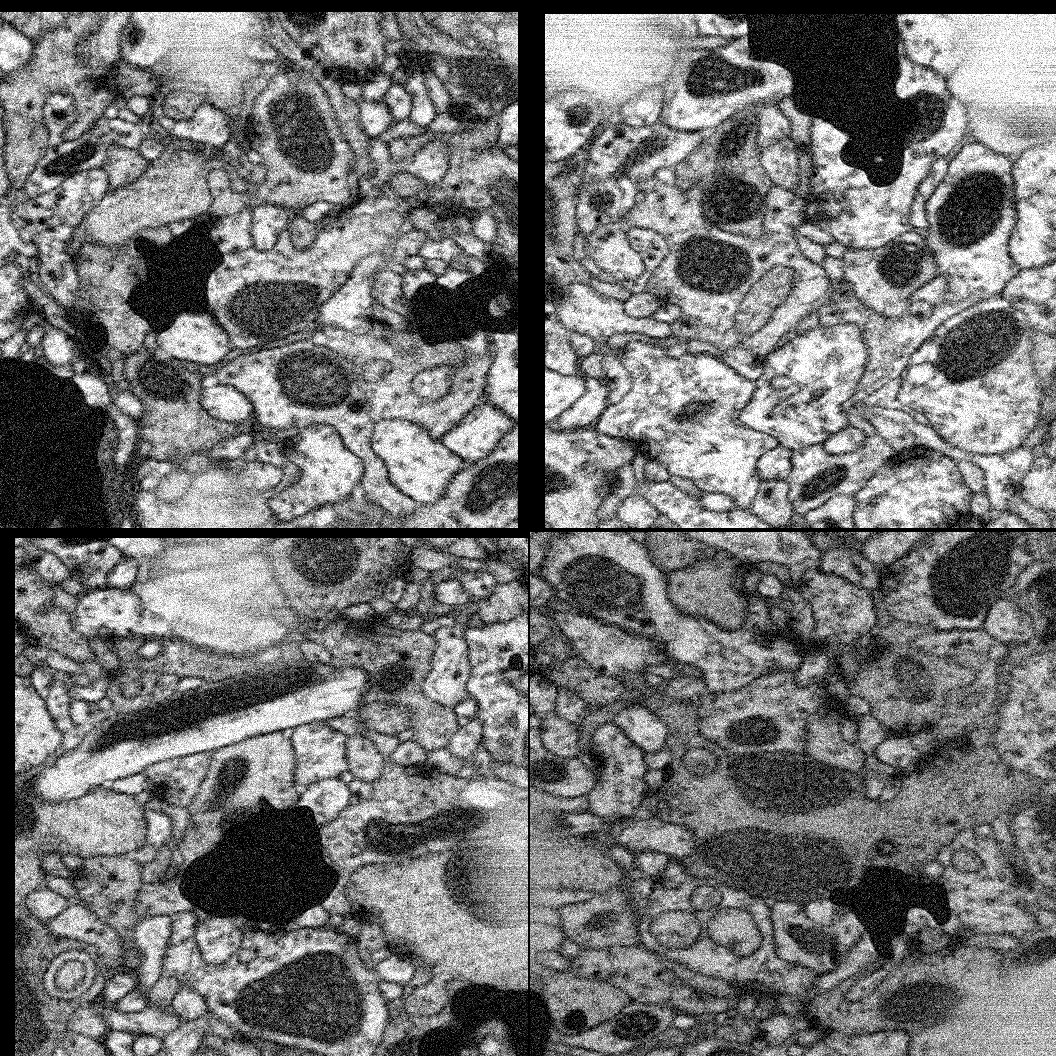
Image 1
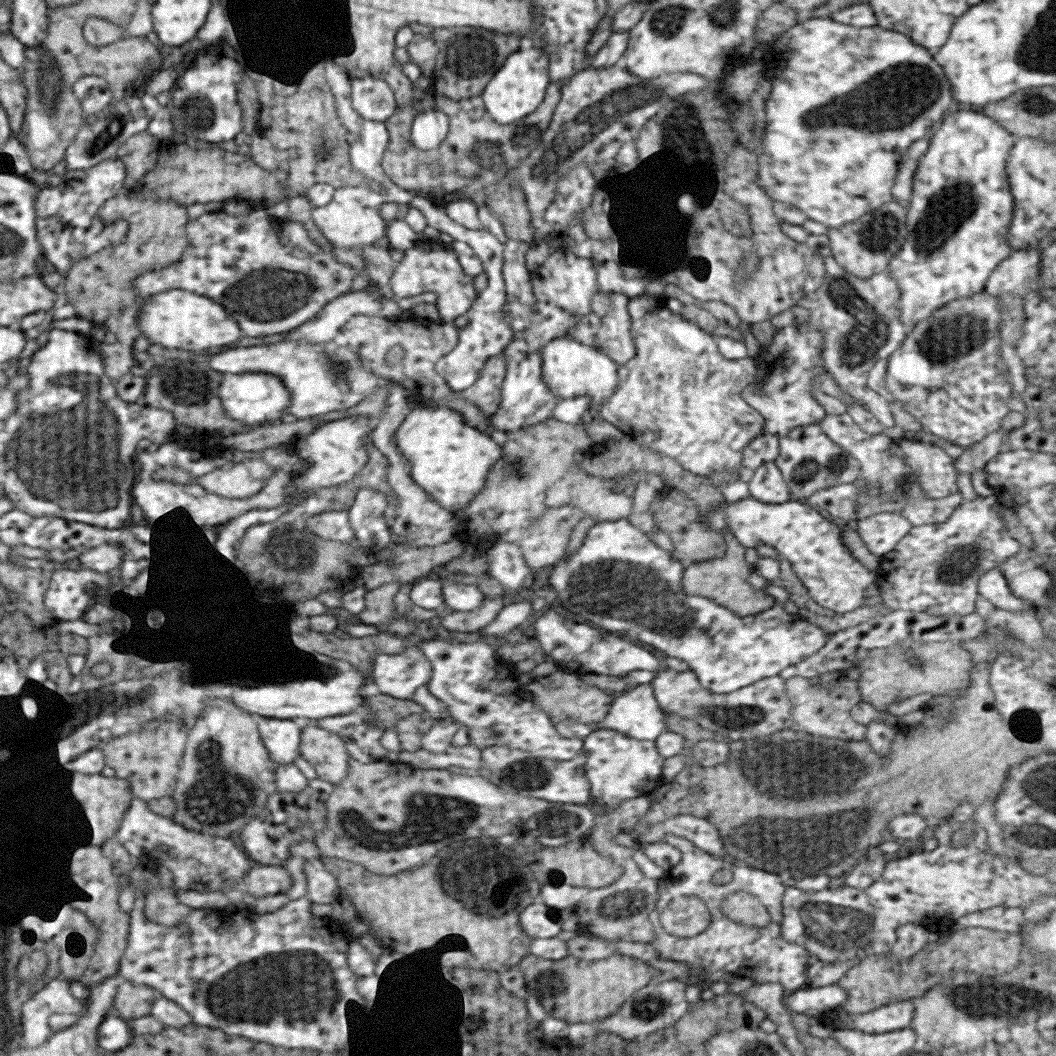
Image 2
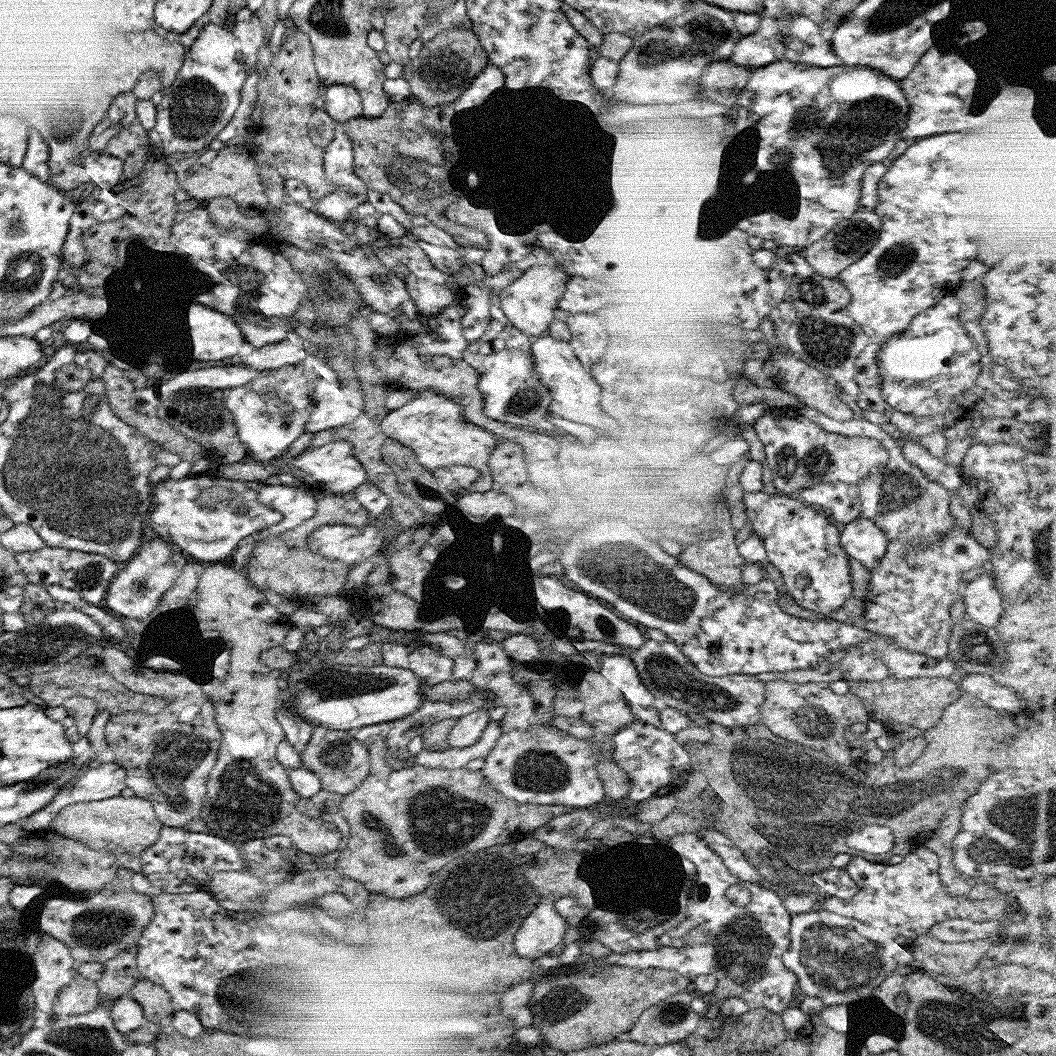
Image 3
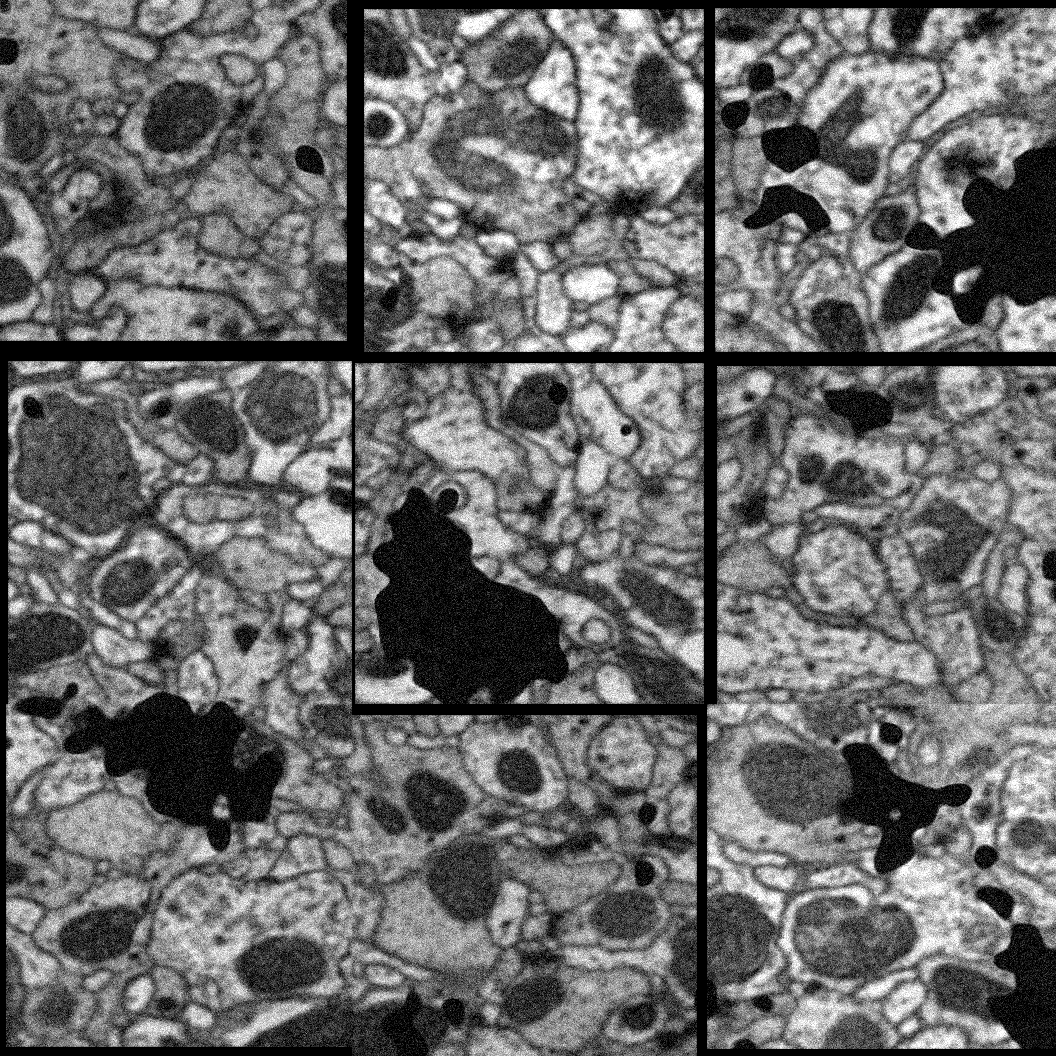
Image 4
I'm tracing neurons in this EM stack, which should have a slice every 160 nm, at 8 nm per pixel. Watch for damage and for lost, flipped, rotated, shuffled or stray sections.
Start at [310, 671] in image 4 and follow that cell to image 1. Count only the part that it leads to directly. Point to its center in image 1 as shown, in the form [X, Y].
[319, 754]

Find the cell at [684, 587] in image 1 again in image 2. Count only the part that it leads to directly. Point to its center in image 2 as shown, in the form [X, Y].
[724, 578]

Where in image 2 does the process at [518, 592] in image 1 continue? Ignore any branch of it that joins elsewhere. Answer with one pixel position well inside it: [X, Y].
[473, 622]

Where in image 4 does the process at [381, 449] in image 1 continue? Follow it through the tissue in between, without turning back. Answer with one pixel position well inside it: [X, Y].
[452, 431]

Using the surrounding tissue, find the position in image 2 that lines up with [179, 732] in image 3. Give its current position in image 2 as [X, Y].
[149, 701]

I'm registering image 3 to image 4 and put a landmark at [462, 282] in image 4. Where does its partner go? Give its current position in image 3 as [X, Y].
[421, 283]

